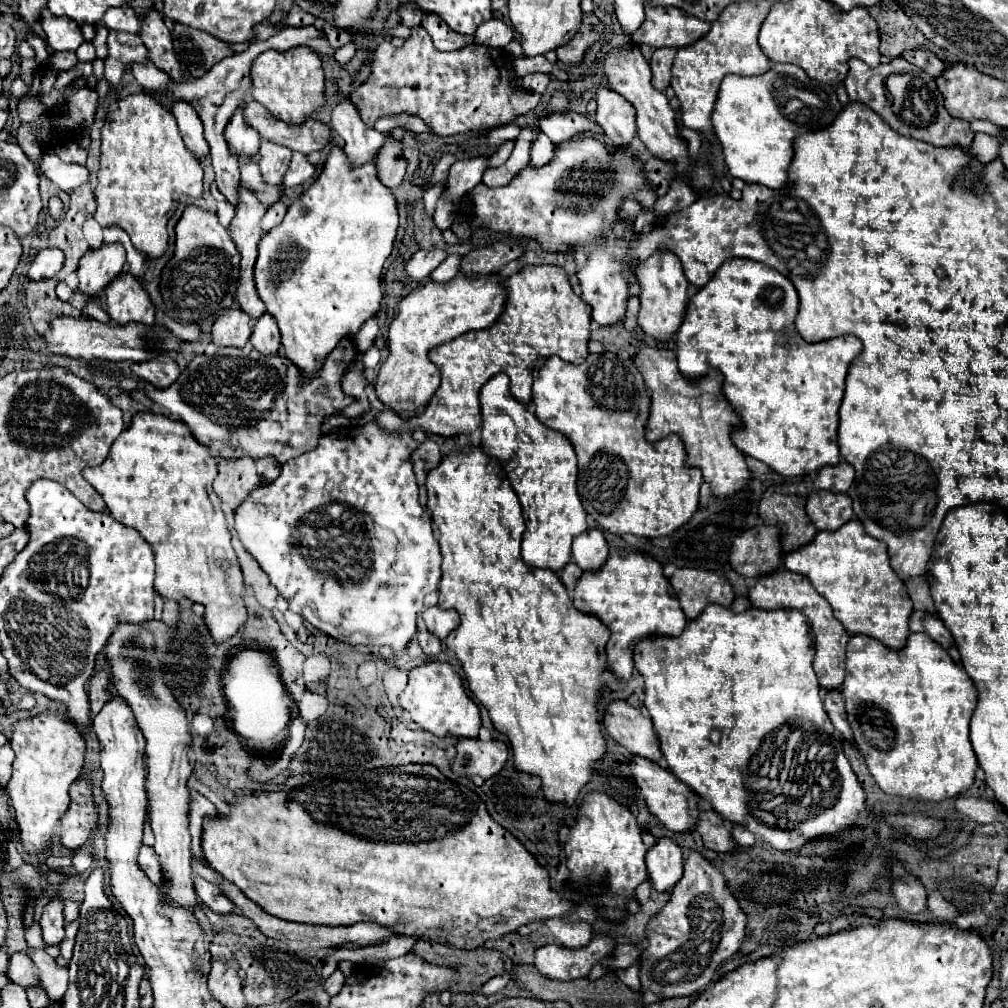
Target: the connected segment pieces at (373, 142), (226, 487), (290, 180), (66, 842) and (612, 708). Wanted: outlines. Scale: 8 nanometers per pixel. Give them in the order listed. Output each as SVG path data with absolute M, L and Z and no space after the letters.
M344 97L336 103L330 115L330 123L344 141L344 151L352 163L372 159L372 155L378 155L380 147L384 145L384 135L364 125L360 111L350 97Z
M246 455L240 459L220 459L214 491L230 511L234 511L238 503L248 497L248 491L252 491L256 483L260 483L260 477L252 457Z
M294 153L290 167L284 175L284 187L290 189L290 187L304 185L308 179L312 179L312 175L314 175L314 165L310 165L302 153Z
M80 777L70 791L72 803L70 809L64 813L62 827L60 827L60 843L68 849L82 847L94 831L96 825L96 805L90 789L90 777Z
M620 699L610 701L604 713L604 727L608 735L630 753L642 755L650 761L662 759L662 751L650 717L644 717L630 703Z

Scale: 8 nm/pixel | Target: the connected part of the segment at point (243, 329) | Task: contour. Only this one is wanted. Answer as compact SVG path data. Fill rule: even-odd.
M228 309L214 321L212 343L220 347L244 347L250 333L250 317L242 309Z

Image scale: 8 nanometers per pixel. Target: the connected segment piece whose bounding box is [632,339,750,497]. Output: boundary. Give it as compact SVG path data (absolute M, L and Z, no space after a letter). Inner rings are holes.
M646 339L638 341L638 351L632 361L642 373L652 399L650 417L646 423L646 439L658 441L670 433L678 433L686 443L688 465L702 469L702 475L708 483L712 483L712 493L716 497L726 497L742 489L750 479L750 471L746 467L744 455L730 439L730 431L732 427L740 425L740 419L734 415L732 407L728 407L724 395L720 395L720 371L710 369L704 377L690 381L680 373L674 351L650 345Z

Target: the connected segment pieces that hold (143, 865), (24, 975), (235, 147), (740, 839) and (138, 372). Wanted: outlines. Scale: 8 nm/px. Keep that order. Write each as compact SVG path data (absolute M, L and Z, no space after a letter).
M150 845L140 847L140 855L138 855L138 865L140 869L148 875L148 879L156 885L162 883L162 871L160 871L160 863L158 863L158 855Z
M26 953L10 955L10 965L8 965L6 975L20 987L40 985L38 983L38 969L36 969L34 961L30 959L30 955L26 955Z
M236 109L236 115L232 115L232 119L228 121L224 135L228 139L230 153L236 155L240 161L250 161L258 153L260 135L254 127L248 127L248 123L244 123L244 117L238 111L240 109Z
M732 823L732 837L734 837L734 841L738 843L738 845L746 845L746 847L750 847L750 845L754 845L756 843L756 837L744 827L744 825L738 825L738 823Z
M168 353L168 355L160 355L160 359L150 359L150 361L142 361L142 363L132 363L130 371L138 377L144 379L148 383L152 383L154 387L168 387L172 385L178 375L180 375L180 365L176 363L176 359Z

